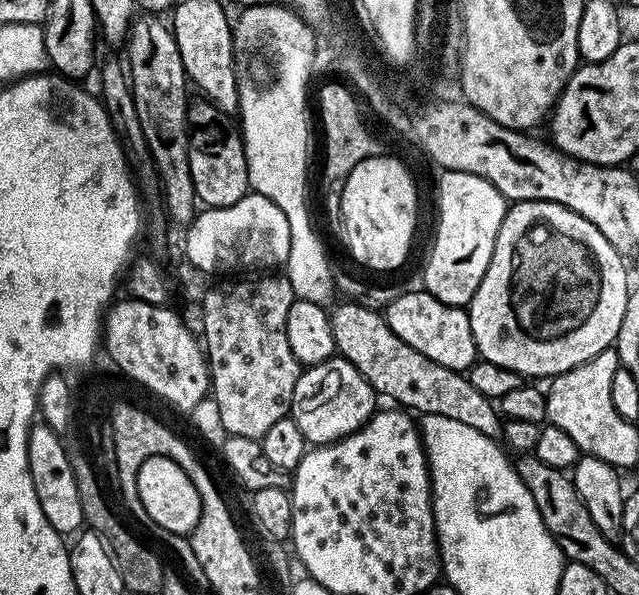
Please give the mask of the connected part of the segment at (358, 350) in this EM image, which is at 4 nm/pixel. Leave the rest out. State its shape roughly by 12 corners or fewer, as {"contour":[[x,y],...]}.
{"contour":[[378,310],[329,313],[336,352],[382,398],[488,437],[503,418],[464,372],[403,343]]}

